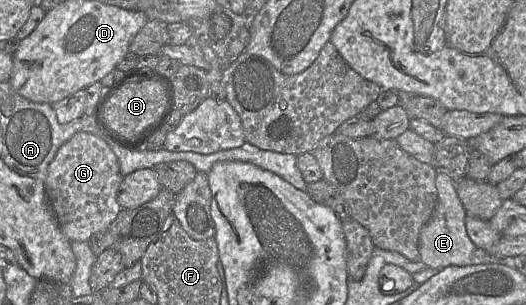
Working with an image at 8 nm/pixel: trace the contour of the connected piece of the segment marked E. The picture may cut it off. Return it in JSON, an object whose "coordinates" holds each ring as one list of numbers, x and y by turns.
{"coordinates":[[437,172,437,205,429,221,423,226,419,235,419,253,421,261,427,267,441,270,447,266,468,266,489,263,502,263,488,251,478,248,469,238,466,225,466,210,459,199,456,182,447,174]]}

